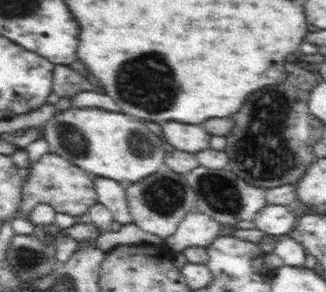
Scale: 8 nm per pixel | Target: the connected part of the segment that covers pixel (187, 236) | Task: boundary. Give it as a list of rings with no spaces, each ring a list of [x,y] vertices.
[[[189,211],[177,225],[175,233],[165,237],[163,243],[167,250],[181,252],[187,247],[207,247],[211,239],[221,236],[223,225],[205,213]]]

